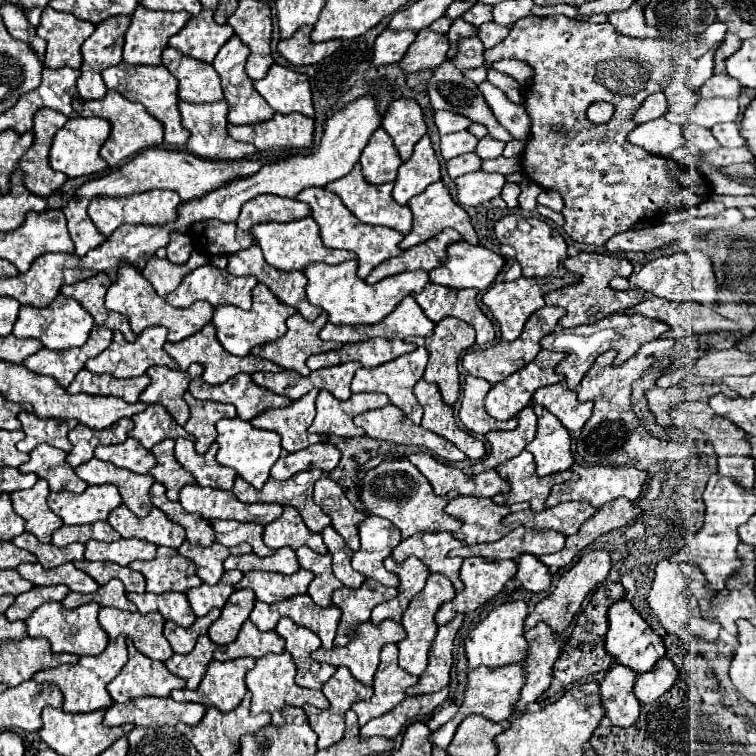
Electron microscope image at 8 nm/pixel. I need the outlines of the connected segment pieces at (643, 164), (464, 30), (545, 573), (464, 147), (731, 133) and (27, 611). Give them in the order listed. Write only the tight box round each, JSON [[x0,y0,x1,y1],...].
[[485,16,709,246],[447,18,477,58],[517,554,551,592],[441,132,477,160],[711,122,745,148],[5,584,67,620]]

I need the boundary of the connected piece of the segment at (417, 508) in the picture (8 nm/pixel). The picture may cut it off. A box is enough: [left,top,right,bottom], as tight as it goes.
[361,460,463,538]

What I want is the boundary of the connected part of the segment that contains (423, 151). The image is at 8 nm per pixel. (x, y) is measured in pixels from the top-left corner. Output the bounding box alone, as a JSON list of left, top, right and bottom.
[393,136,441,204]

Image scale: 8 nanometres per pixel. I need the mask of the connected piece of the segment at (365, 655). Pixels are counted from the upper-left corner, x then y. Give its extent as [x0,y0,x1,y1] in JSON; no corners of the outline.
[324,620,405,686]

